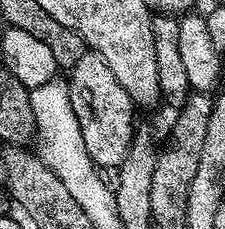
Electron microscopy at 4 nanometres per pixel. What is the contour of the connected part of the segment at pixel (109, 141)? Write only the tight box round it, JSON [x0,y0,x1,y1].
[65,51,137,169]

